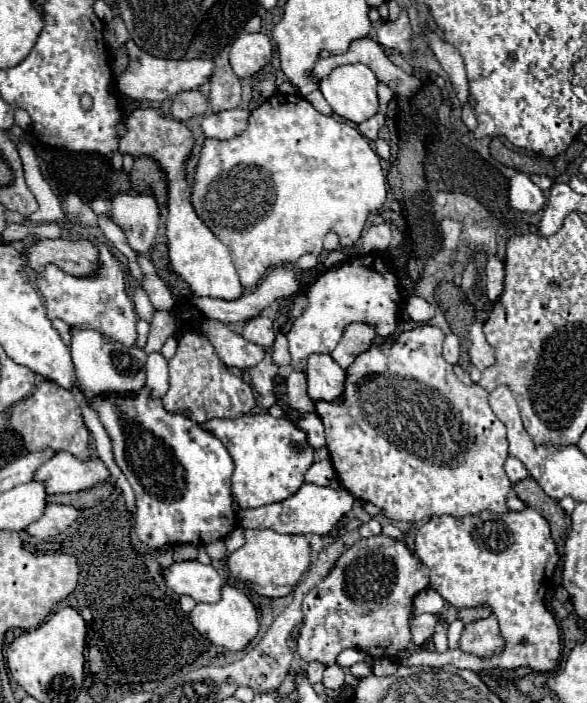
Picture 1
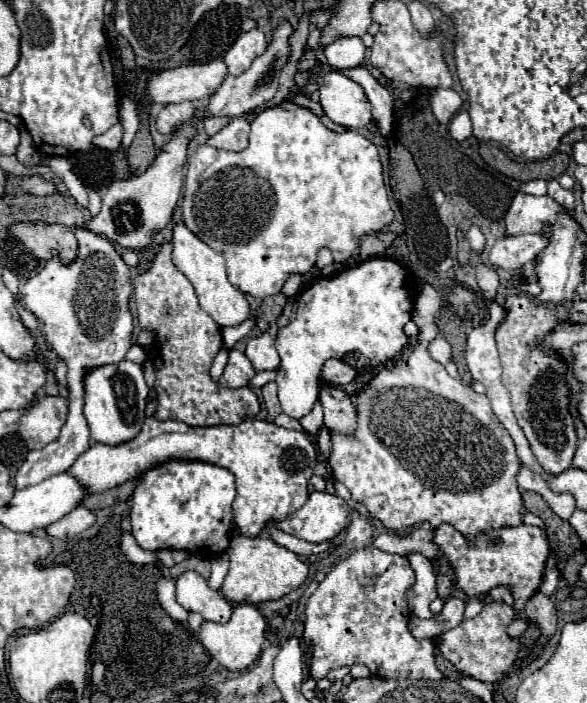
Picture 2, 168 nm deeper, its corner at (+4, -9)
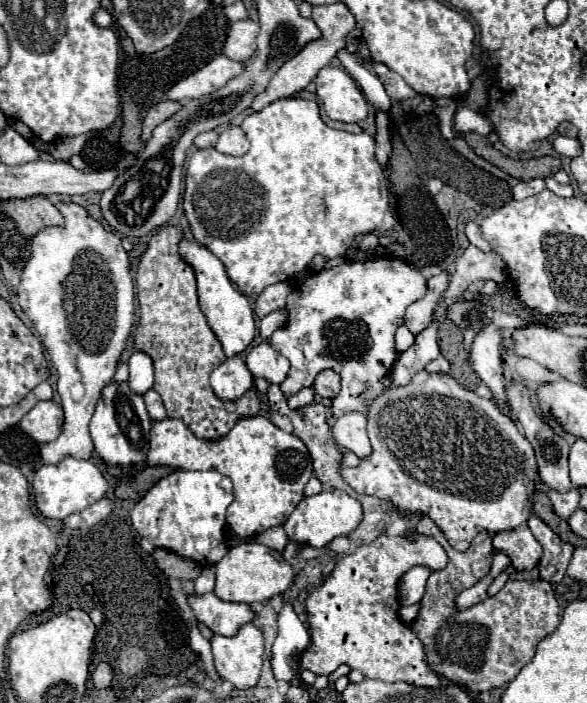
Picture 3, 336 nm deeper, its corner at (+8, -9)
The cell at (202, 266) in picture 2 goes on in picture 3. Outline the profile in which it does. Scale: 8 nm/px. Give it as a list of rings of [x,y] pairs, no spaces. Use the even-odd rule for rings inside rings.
[[[181,240],[179,256],[195,270],[201,312],[205,314],[207,324],[213,328],[217,340],[221,342],[225,356],[229,358],[243,352],[255,338],[255,316],[253,316],[249,300],[231,284],[221,260],[213,252],[209,252],[205,246],[191,240]]]

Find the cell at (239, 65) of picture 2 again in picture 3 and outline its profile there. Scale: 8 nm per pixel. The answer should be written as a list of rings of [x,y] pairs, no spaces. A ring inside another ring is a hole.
[[[241,20],[229,26],[227,42],[223,54],[235,62],[245,62],[257,48],[255,38],[259,34],[259,24],[253,20]]]

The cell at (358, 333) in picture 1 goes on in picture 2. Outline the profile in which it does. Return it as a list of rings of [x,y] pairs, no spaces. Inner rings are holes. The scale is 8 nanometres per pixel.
[[[327,360],[323,366],[323,372],[321,372],[321,378],[333,386],[345,386],[345,384],[353,382],[355,376],[357,376],[357,372],[341,360]]]

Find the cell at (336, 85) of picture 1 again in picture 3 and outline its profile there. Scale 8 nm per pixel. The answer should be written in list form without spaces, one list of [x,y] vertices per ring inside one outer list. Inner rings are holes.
[[[325,66],[315,78],[315,86],[331,120],[361,122],[367,118],[369,102],[357,82],[343,72],[343,68]]]

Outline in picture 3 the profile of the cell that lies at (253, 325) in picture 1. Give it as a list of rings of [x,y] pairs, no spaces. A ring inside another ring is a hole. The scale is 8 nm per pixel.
[[[261,342],[249,348],[245,362],[255,378],[265,378],[271,384],[281,384],[289,372],[289,360],[273,350],[269,342]]]

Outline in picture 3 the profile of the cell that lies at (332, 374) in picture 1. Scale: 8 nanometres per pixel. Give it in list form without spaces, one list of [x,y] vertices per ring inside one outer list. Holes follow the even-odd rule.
[[[349,412],[335,420],[331,432],[339,446],[343,446],[343,448],[355,452],[359,458],[363,458],[371,452],[365,424],[367,424],[367,416],[363,412]]]

